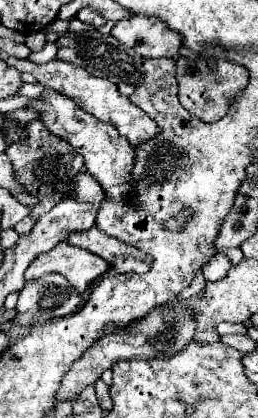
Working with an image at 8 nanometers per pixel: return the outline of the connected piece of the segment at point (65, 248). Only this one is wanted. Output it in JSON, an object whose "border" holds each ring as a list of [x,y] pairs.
{"border":[[[62,241],[56,245],[56,249],[38,255],[26,269],[24,277],[26,281],[34,281],[48,273],[60,273],[68,279],[74,291],[84,293],[88,285],[108,269],[110,265],[102,257]]]}

